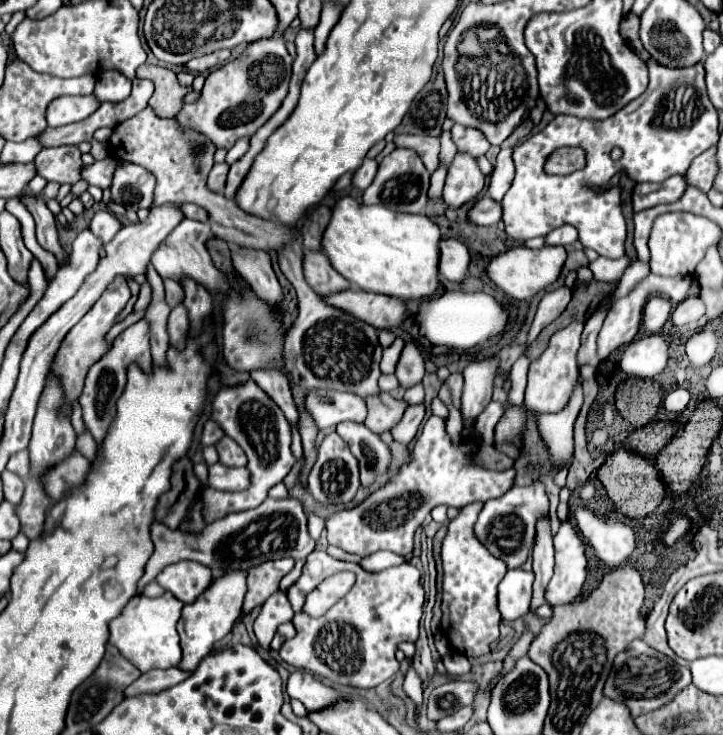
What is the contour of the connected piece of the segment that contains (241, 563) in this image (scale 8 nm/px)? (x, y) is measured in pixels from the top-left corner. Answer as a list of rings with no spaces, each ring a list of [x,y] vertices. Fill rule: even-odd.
[[[268,497],[260,507],[240,511],[240,513],[230,513],[222,519],[218,519],[212,525],[206,525],[204,531],[200,533],[186,533],[186,531],[172,531],[164,527],[162,523],[152,523],[150,527],[150,537],[154,541],[154,553],[150,561],[146,563],[144,575],[138,581],[138,595],[142,595],[144,587],[156,579],[156,575],[170,563],[176,563],[180,559],[190,559],[198,561],[210,569],[250,569],[254,565],[260,565],[268,559],[282,559],[282,557],[292,557],[296,561],[292,573],[286,575],[282,581],[282,589],[286,591],[292,583],[298,581],[302,567],[306,563],[308,553],[314,549],[314,539],[308,535],[306,529],[306,513],[302,509],[302,503],[298,499],[286,497],[286,499],[272,499]],[[250,525],[258,525],[258,529],[252,535],[238,535],[246,531]]]

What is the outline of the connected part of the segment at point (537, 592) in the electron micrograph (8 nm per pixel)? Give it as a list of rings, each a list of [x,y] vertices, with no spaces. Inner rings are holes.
[[[542,517],[538,519],[536,525],[536,547],[532,549],[532,559],[534,559],[534,597],[532,597],[532,609],[540,607],[544,603],[544,589],[552,577],[552,567],[554,567],[554,547],[552,547],[552,529],[550,529],[550,519]]]

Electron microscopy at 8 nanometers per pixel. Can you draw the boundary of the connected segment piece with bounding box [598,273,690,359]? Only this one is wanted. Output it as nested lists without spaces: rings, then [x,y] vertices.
[[[648,275],[644,281],[640,281],[626,297],[618,299],[614,303],[614,307],[608,311],[606,321],[602,325],[602,331],[598,335],[598,355],[600,359],[606,359],[612,351],[616,351],[620,345],[628,345],[630,341],[634,341],[638,329],[640,329],[640,318],[642,309],[646,305],[646,299],[650,297],[650,293],[658,293],[660,289],[668,289],[668,299],[672,299],[672,303],[680,303],[690,289],[690,279],[688,277],[658,277],[658,275]]]

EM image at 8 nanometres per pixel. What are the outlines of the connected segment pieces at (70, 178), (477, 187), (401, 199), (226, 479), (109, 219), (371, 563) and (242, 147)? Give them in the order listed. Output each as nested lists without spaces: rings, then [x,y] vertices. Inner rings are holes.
[[[48,147],[42,149],[36,159],[36,169],[38,175],[42,175],[46,181],[56,181],[60,185],[68,183],[74,185],[82,179],[80,171],[82,171],[82,159],[80,159],[80,151],[78,147]]]
[[[456,153],[446,185],[444,185],[444,201],[450,209],[458,209],[460,205],[474,201],[486,183],[486,175],[480,171],[476,157],[468,153]]]
[[[394,149],[386,155],[378,167],[372,185],[362,193],[364,205],[384,205],[396,213],[422,213],[428,205],[430,173],[426,171],[422,159],[412,149]]]
[[[214,463],[208,469],[208,487],[220,489],[220,491],[242,491],[246,489],[248,475],[246,467],[228,469],[222,463]]]
[[[106,209],[96,211],[90,223],[90,231],[106,245],[118,231],[122,229],[122,221],[116,219],[112,213],[108,213]]]
[[[376,551],[360,561],[360,565],[366,571],[384,571],[384,569],[388,569],[392,565],[400,565],[400,563],[404,563],[404,557],[400,557],[392,551]]]
[[[238,139],[234,146],[228,150],[225,162],[233,164],[236,159],[240,159],[248,151],[248,143],[250,143],[250,139]]]

